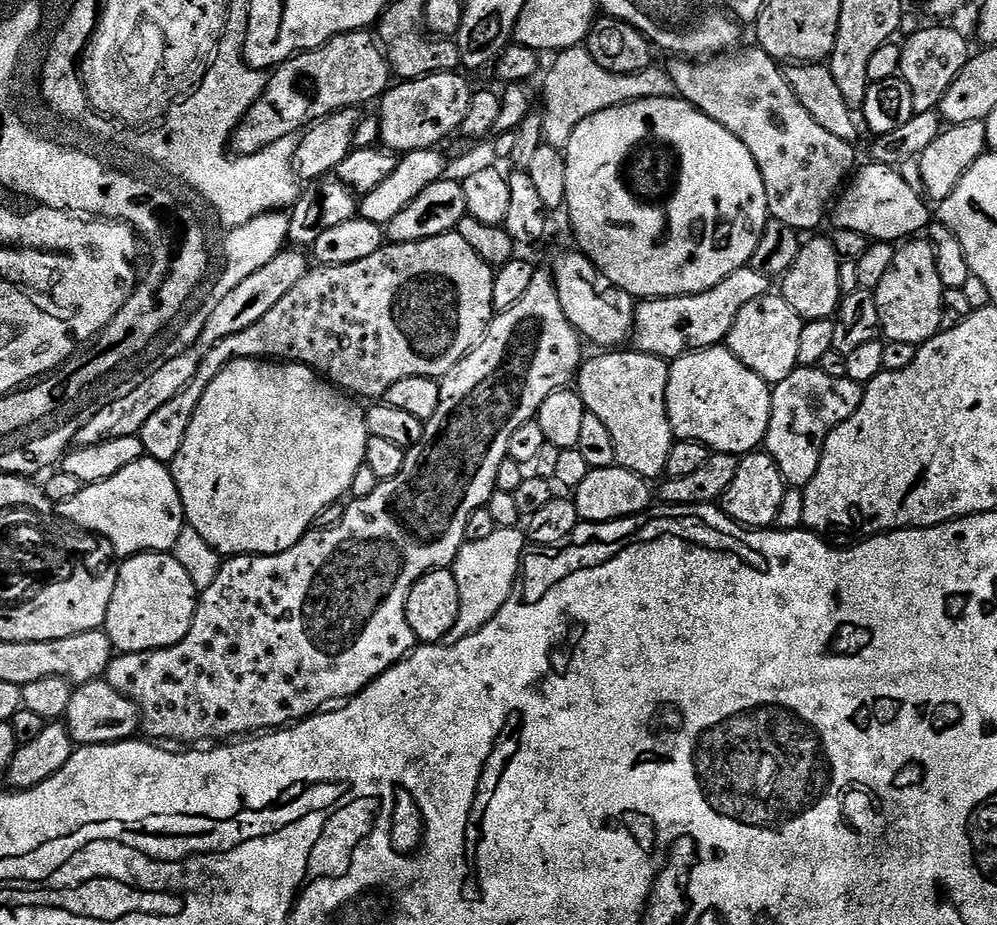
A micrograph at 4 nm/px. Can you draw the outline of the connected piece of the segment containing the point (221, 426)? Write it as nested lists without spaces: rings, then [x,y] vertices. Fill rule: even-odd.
[[[235,360],[230,362],[206,386],[206,394],[202,394],[202,402],[198,402],[198,410],[194,410],[194,418],[190,418],[190,426],[186,430],[186,438],[182,438],[182,450],[170,465],[172,477],[178,486],[178,494],[182,498],[184,519],[187,527],[198,530],[206,542],[225,557],[234,556],[273,556],[282,550],[290,550],[317,523],[316,519],[331,504],[336,504],[345,495],[351,493],[354,474],[363,466],[366,458],[366,442],[369,434],[366,430],[365,409],[359,408],[357,401],[349,393],[339,389],[320,373],[304,364],[277,362],[275,360]]]

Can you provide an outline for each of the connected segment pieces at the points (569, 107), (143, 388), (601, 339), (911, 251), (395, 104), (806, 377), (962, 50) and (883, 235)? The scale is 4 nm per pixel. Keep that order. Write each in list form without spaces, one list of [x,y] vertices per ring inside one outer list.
[[[587,47],[568,48],[555,57],[552,69],[544,80],[544,119],[543,143],[550,148],[567,148],[570,134],[590,114],[598,114],[602,110],[610,110],[619,104],[628,104],[632,100],[645,100],[653,96],[662,98],[673,95],[676,91],[674,82],[668,77],[663,67],[653,66],[645,72],[623,76],[610,74],[610,70],[602,70],[594,58],[590,58]]]
[[[285,250],[278,253],[269,264],[254,271],[254,274],[250,274],[236,290],[231,290],[230,294],[218,304],[214,314],[210,314],[200,335],[199,346],[190,347],[182,354],[172,358],[170,362],[166,362],[150,378],[146,378],[146,382],[142,382],[130,394],[126,394],[126,398],[106,406],[106,410],[98,410],[98,414],[94,414],[94,418],[90,418],[90,422],[86,422],[86,426],[82,426],[82,430],[78,430],[75,443],[79,447],[85,448],[114,438],[134,436],[140,433],[148,419],[160,407],[166,406],[166,402],[170,402],[177,396],[191,382],[194,374],[198,374],[198,366],[201,358],[204,357],[205,350],[222,342],[222,338],[230,338],[230,334],[238,334],[238,330],[246,330],[246,326],[254,326],[254,322],[258,322],[258,318],[262,318],[270,310],[274,310],[274,306],[278,306],[278,302],[282,302],[282,298],[286,298],[286,294],[290,294],[290,290],[294,290],[294,286],[298,286],[298,282],[302,282],[302,278],[310,270],[310,260],[307,255],[304,257],[300,253],[303,251],[292,251],[296,252]]]
[[[579,250],[564,252],[557,258],[554,279],[560,290],[566,318],[570,318],[576,331],[589,345],[601,344],[599,347],[604,350],[623,345],[620,343],[626,340],[626,333],[636,319],[637,301],[631,294],[621,288],[613,288],[606,274],[602,274],[593,260]]]
[[[912,238],[896,248],[894,262],[886,278],[876,289],[880,330],[885,341],[910,342],[921,345],[941,331],[940,316],[944,313],[944,283],[939,274],[936,251],[924,238]]]
[[[459,71],[435,72],[433,76],[423,76],[417,80],[405,80],[389,87],[379,101],[378,115],[380,118],[380,144],[387,151],[397,154],[413,152],[419,148],[436,148],[451,132],[460,132],[462,122],[466,118],[466,110],[470,110],[470,102],[474,85]]]
[[[819,366],[797,367],[781,384],[772,388],[770,426],[763,447],[774,458],[788,488],[805,488],[818,474],[818,462],[826,438],[839,424],[846,422],[864,397],[864,388],[858,382],[842,378],[830,378]]]
[[[936,26],[940,28],[920,28],[908,41],[903,41],[900,49],[900,70],[898,76],[910,86],[911,97],[914,98],[914,112],[937,111],[946,98],[946,90],[954,86],[954,78],[962,74],[966,62],[970,59],[968,40],[952,26]]]
[[[871,162],[862,168],[851,177],[835,201],[830,216],[835,229],[854,230],[870,240],[894,244],[923,233],[933,223],[929,203],[906,184],[899,169]]]

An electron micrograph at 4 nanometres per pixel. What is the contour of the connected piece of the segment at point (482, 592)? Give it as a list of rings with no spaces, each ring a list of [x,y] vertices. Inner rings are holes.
[[[519,527],[497,528],[494,534],[486,538],[467,541],[458,550],[455,564],[451,570],[457,578],[459,597],[461,599],[461,613],[454,623],[454,628],[447,634],[447,643],[462,642],[470,634],[482,630],[498,610],[510,598],[516,581],[521,573],[520,562],[526,551],[526,536]]]

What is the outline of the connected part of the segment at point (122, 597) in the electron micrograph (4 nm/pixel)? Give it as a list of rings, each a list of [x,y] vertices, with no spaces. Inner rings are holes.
[[[139,552],[136,556],[127,557],[124,564],[116,572],[114,594],[110,598],[110,610],[106,610],[106,622],[102,631],[110,638],[113,649],[117,653],[152,652],[155,648],[169,648],[190,630],[196,613],[198,589],[190,582],[190,574],[182,570],[182,562],[178,562],[172,552]]]

